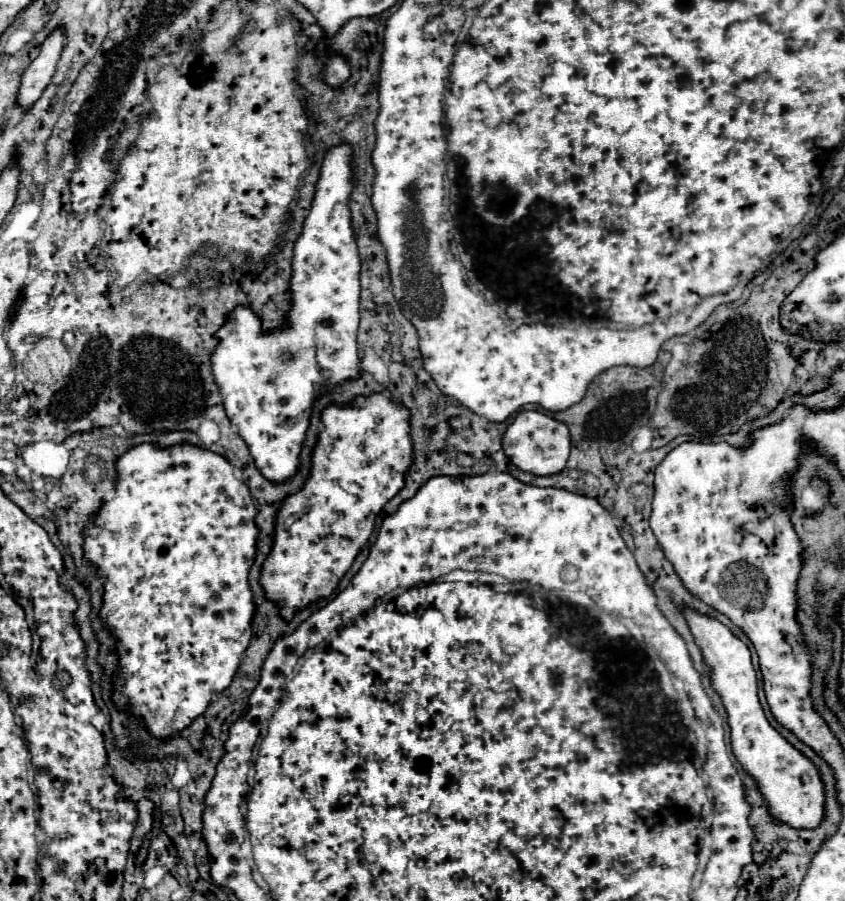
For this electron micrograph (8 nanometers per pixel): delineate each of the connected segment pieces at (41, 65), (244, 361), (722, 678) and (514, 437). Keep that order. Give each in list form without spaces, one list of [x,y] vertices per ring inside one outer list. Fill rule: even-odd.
[[[55,30],[43,44],[39,56],[29,64],[29,68],[21,76],[21,86],[17,94],[17,108],[23,112],[31,110],[33,104],[41,98],[45,86],[51,82],[59,54],[65,46],[65,34]]]
[[[343,142],[327,150],[325,160],[321,164],[321,174],[315,186],[315,198],[311,212],[303,222],[303,230],[293,246],[293,262],[291,262],[291,280],[289,294],[291,306],[285,312],[285,320],[277,328],[263,328],[261,316],[249,308],[239,304],[233,312],[225,316],[223,326],[213,334],[217,338],[217,346],[211,352],[211,372],[221,390],[225,412],[231,424],[239,430],[239,436],[249,446],[249,452],[261,470],[261,474],[271,482],[283,482],[295,474],[299,466],[299,452],[305,430],[309,426],[311,406],[315,396],[321,392],[341,384],[347,378],[359,376],[359,356],[357,356],[357,326],[359,326],[359,274],[361,274],[361,258],[359,248],[351,224],[351,192],[353,192],[353,146]],[[289,356],[285,362],[283,358]]]
[[[681,606],[681,614],[685,616],[695,644],[703,654],[703,662],[711,672],[711,686],[721,696],[727,710],[733,754],[757,782],[757,788],[769,806],[769,814],[797,830],[817,828],[825,820],[825,786],[821,774],[815,764],[789,744],[765,718],[757,696],[757,674],[751,664],[749,648],[719,620],[699,614],[689,606]]]
[[[521,410],[503,434],[503,452],[507,454],[507,458],[519,470],[535,476],[549,476],[563,472],[567,466],[569,450],[571,450],[569,428],[563,422],[549,418],[547,414],[541,414],[537,410]]]

